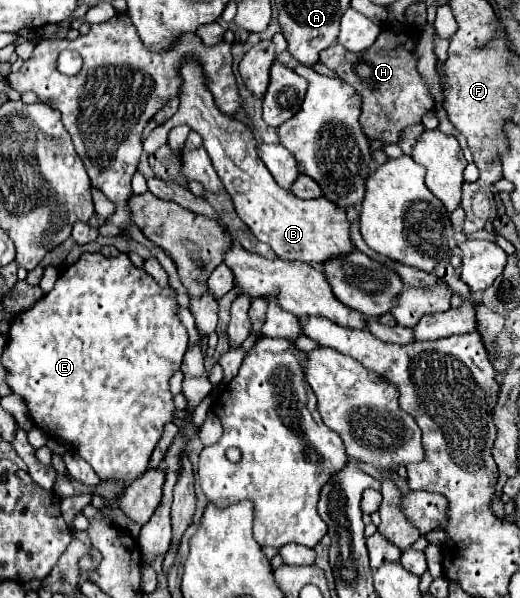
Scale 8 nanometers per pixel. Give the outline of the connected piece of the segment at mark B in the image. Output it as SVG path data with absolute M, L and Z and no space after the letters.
M186 60L182 64L180 72L184 84L180 92L180 108L178 112L164 122L162 126L156 126L150 136L144 140L144 150L148 154L156 152L160 146L166 144L168 132L172 126L186 124L192 130L196 130L202 140L204 148L212 160L212 166L216 174L220 176L226 192L230 194L234 202L234 210L240 216L242 222L248 224L252 234L268 244L280 260L300 260L306 264L322 264L330 258L350 254L356 248L350 240L350 222L346 218L346 212L328 202L326 198L314 198L314 200L302 200L296 198L290 190L284 190L276 184L272 174L262 166L258 154L256 154L256 140L248 126L238 122L236 118L230 118L222 114L212 94L206 88L206 80L202 76L202 68L196 60Z

